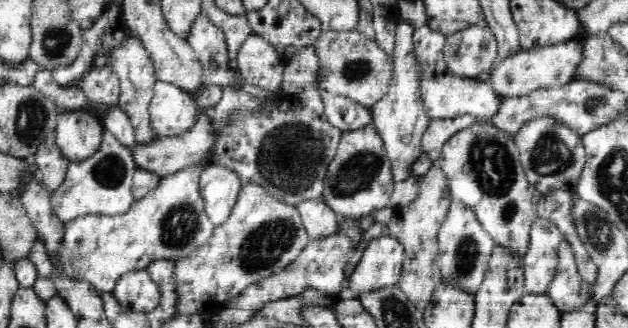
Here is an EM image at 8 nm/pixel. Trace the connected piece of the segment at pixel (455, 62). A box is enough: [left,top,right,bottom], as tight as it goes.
[443,25,497,78]

